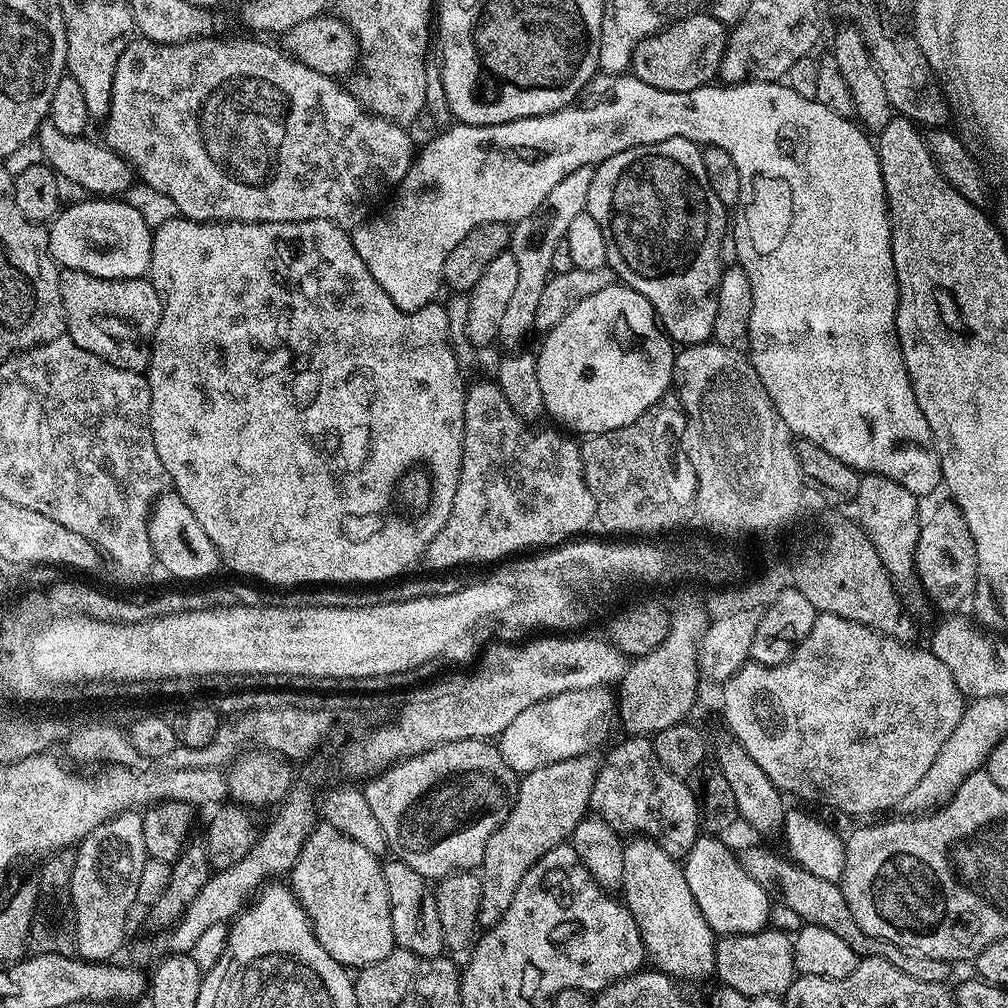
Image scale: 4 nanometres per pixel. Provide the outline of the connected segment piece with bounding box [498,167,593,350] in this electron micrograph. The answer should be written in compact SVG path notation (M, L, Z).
M586 167L566 174L566 178L562 178L562 182L558 182L558 186L554 186L554 190L546 194L546 198L542 198L542 206L538 206L534 214L517 220L511 229L510 251L518 261L518 283L508 303L506 314L502 317L498 337L499 343L505 344L505 349L512 350L523 345L520 343L527 338L528 332L531 333L534 329L534 314L538 311L542 290L549 276L553 275L552 266L557 259L556 251L561 251L564 236L570 230L570 222L574 222L574 218L578 218L578 214L587 209L592 173L593 169Z

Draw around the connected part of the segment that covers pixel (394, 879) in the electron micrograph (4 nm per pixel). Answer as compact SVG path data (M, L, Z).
M395 858L385 859L382 867L386 878L390 922L394 930L396 947L410 950L418 958L441 955L445 951L442 926L438 922L436 893L430 887L429 881L422 874L410 870L406 862Z

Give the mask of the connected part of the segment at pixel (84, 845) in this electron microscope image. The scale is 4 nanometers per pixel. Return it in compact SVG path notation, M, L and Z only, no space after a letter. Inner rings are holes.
M129 810L110 818L81 840L75 875L76 904L79 908L79 931L75 955L89 962L108 962L120 952L128 932L128 915L136 904L142 866L149 856L143 837L143 815Z

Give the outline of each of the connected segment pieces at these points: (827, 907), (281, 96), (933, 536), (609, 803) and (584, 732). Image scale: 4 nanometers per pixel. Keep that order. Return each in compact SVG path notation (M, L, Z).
M752 848L749 852L741 851L739 857L741 864L756 877L756 880L768 892L769 897L779 897L786 906L791 906L802 917L805 924L822 926L822 930L831 930L833 934L838 934L838 938L843 938L846 946L850 946L850 950L854 950L857 957L886 958L886 962L898 966L902 974L910 974L910 978L918 978L918 982L944 984L947 981L946 978L953 968L949 961L905 952L903 948L894 946L882 938L874 938L862 931L858 922L854 922L854 914L850 914L850 906L846 906L846 898L837 881L818 878L818 874L810 874L810 870L806 870L787 855L774 856L762 848Z
M134 38L126 46L126 50L122 50L122 58L118 58L118 70L114 70L114 86L112 87L112 101L110 102L110 110L108 115L102 121L104 127L103 143L109 148L113 148L119 156L124 157L133 169L139 170L138 176L143 183L153 187L154 190L161 191L167 197L172 198L177 203L179 215L186 220L211 220L225 224L226 222L302 222L303 220L335 220L341 228L351 230L358 224L364 223L369 216L373 215L376 203L387 197L397 186L406 178L406 174L410 170L414 159L414 147L412 148L412 136L401 125L390 122L381 116L373 116L347 87L340 88L341 81L339 79L322 74L318 70L310 70L310 66L306 66L302 62L296 60L296 57L289 56L283 47L272 44L263 44L263 39L252 38L256 40L224 40L225 38L201 38L198 40L188 40L184 44L159 44L153 40L145 40L143 38Z
M951 502L940 504L932 512L929 520L925 519L920 525L920 537L915 547L915 579L920 579L926 595L932 599L936 608L941 608L941 613L956 614L961 611L963 604L967 605L976 595L978 582L978 554L974 546L974 538L964 527L964 515L959 506Z
M628 736L609 750L608 757L603 757L590 794L590 808L615 832L649 836L666 854L683 858L702 832L697 793L684 784L681 777L670 774L658 762L649 737Z
M607 687L603 688L595 688L594 690L574 690L573 692L567 692L566 694L558 694L554 698L546 698L542 702L538 702L534 706L529 706L528 709L522 710L522 714L518 714L518 718L514 718L514 722L510 722L510 726L506 726L506 730L504 733L498 737L498 747L500 750L500 756L506 762L506 766L512 769L513 772L517 774L523 774L526 772L533 772L534 770L538 770L542 766L550 766L554 762L562 762L566 758L574 758L575 756L582 756L588 753L591 753L592 748L596 748L600 743L603 742L604 739L608 736L608 731L611 730L612 724L614 728L614 721L618 716L618 700L615 695L612 696Z

